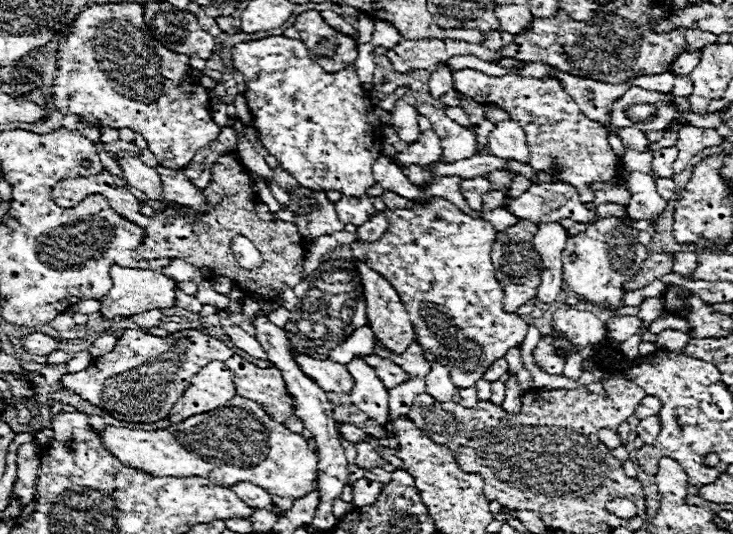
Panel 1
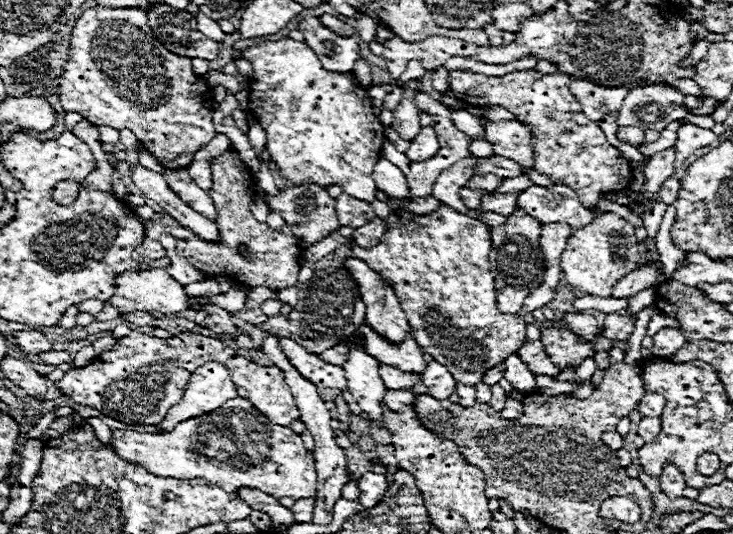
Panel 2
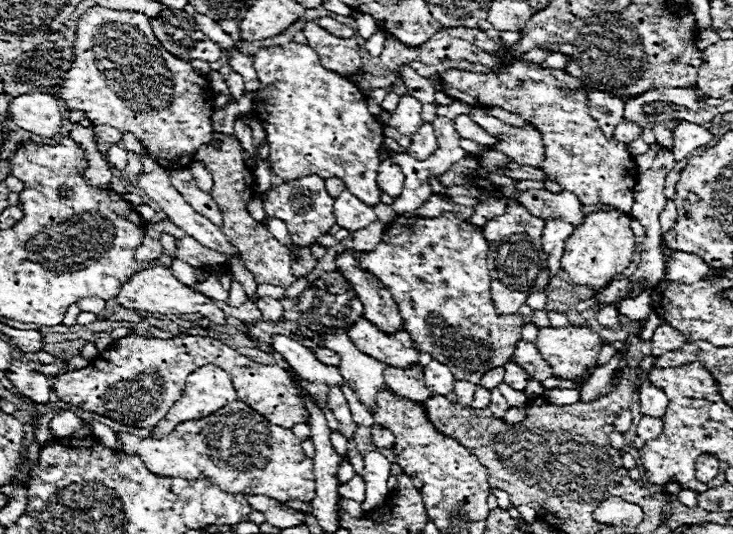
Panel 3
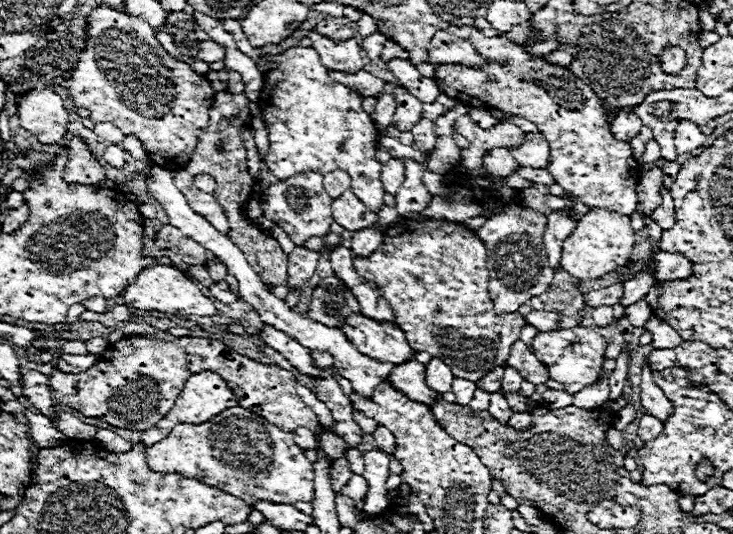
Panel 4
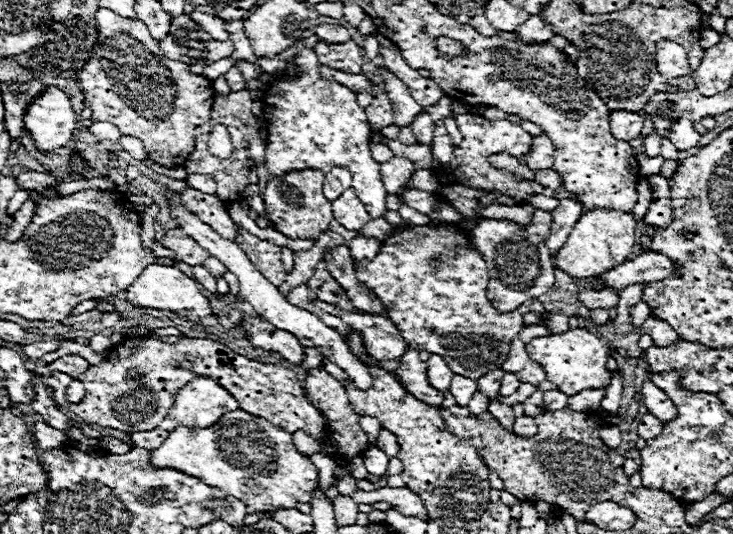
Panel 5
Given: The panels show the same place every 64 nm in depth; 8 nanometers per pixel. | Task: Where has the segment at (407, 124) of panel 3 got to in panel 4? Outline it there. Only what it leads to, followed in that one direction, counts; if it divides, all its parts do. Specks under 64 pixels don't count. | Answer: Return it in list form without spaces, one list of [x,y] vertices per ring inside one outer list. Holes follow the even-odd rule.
[[[396,86],[392,90],[392,96],[396,100],[396,114],[392,126],[396,126],[400,132],[410,130],[422,118],[422,102],[416,100],[404,86]]]

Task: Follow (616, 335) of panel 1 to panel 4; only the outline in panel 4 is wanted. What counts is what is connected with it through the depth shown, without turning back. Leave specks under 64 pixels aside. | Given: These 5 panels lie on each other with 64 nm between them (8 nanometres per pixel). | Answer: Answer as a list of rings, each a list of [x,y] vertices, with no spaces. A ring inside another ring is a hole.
[[[610,306],[594,308],[594,310],[592,310],[592,320],[594,320],[594,324],[596,324],[596,326],[608,326],[610,322],[614,322],[612,308],[610,308]]]

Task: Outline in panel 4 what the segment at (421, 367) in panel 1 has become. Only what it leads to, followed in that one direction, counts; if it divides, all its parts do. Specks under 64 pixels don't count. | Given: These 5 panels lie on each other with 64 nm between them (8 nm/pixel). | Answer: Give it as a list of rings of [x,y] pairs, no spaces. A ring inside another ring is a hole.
[[[350,314],[339,328],[358,351],[374,360],[404,364],[414,354],[404,332],[394,322],[376,322],[362,314]]]

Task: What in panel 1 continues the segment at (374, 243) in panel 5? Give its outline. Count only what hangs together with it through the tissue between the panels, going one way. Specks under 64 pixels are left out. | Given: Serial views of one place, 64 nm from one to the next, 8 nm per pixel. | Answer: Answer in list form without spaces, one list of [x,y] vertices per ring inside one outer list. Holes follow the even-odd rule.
[[[378,212],[368,222],[364,222],[362,226],[358,226],[356,236],[358,236],[360,242],[376,242],[386,232],[386,226],[388,226],[386,214],[384,212]]]

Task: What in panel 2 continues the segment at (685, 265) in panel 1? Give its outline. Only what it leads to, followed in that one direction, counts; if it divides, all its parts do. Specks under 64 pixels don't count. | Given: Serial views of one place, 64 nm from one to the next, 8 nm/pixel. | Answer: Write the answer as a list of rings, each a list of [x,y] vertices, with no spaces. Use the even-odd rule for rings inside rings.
[[[668,206],[666,208],[666,214],[662,218],[662,224],[660,224],[660,230],[658,230],[658,238],[656,238],[656,246],[658,246],[658,252],[660,252],[660,260],[664,264],[664,274],[670,276],[678,266],[684,266],[686,264],[686,258],[684,258],[684,250],[676,248],[672,242],[670,242],[670,228],[674,224],[674,218],[676,218],[676,208],[674,206]]]

